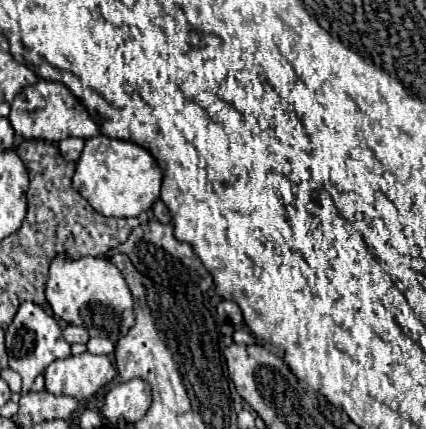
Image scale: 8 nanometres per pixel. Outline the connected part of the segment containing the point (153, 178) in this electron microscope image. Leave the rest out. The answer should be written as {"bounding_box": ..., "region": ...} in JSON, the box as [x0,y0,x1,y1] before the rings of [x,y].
{"bounding_box":[74,135,162,217],"region":[[[106,135],[86,139],[82,157],[76,163],[74,189],[78,189],[98,213],[106,217],[136,217],[154,205],[160,197],[160,187],[162,167],[144,147]]]}

